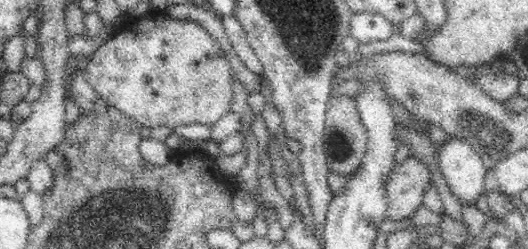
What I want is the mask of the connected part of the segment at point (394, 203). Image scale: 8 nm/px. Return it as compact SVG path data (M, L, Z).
M409 156L402 165L387 171L382 179L386 195L384 219L401 221L413 216L431 182L425 166L414 157Z

